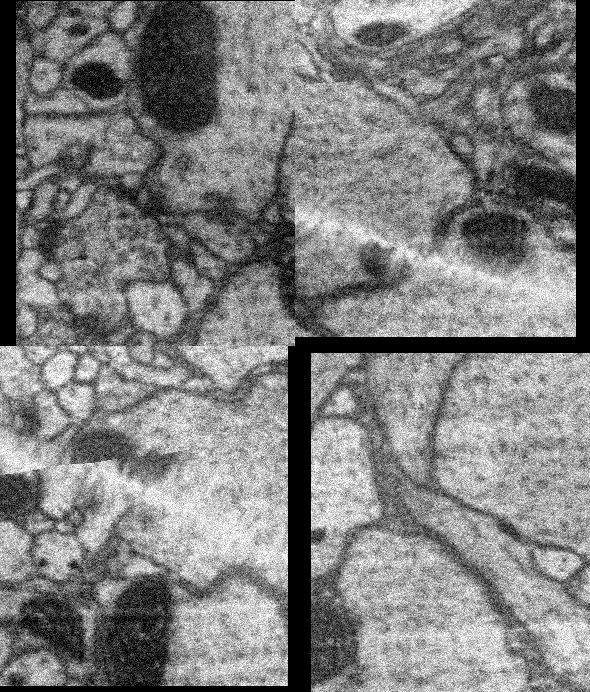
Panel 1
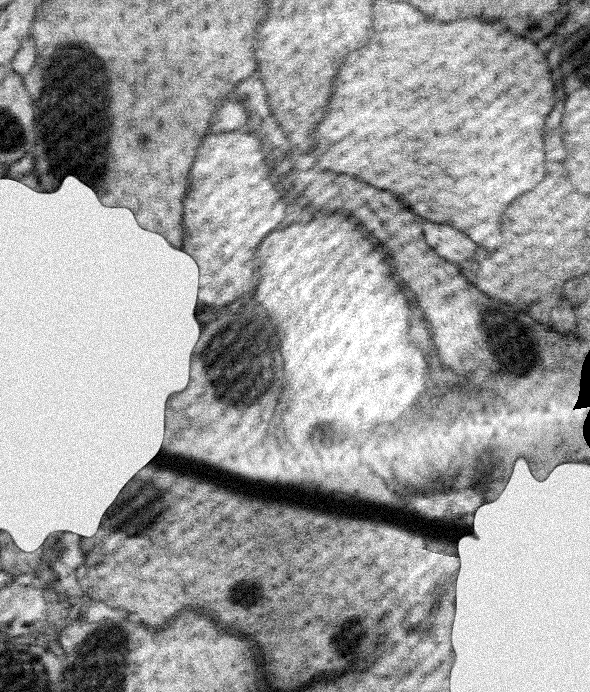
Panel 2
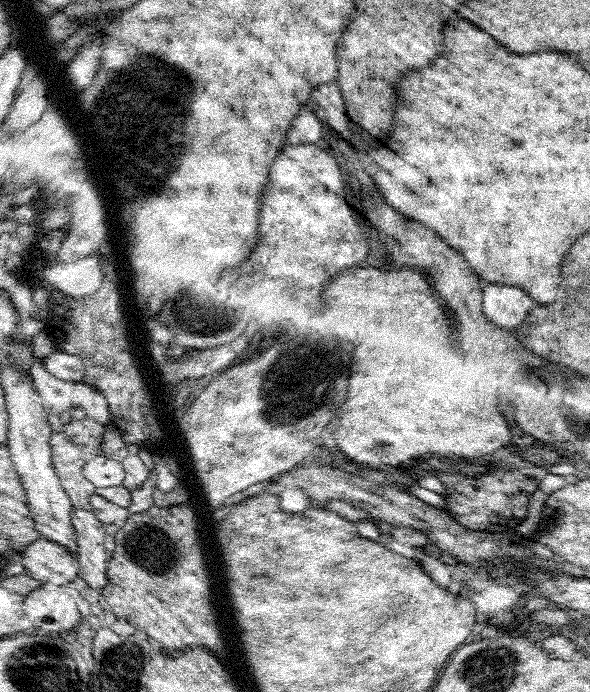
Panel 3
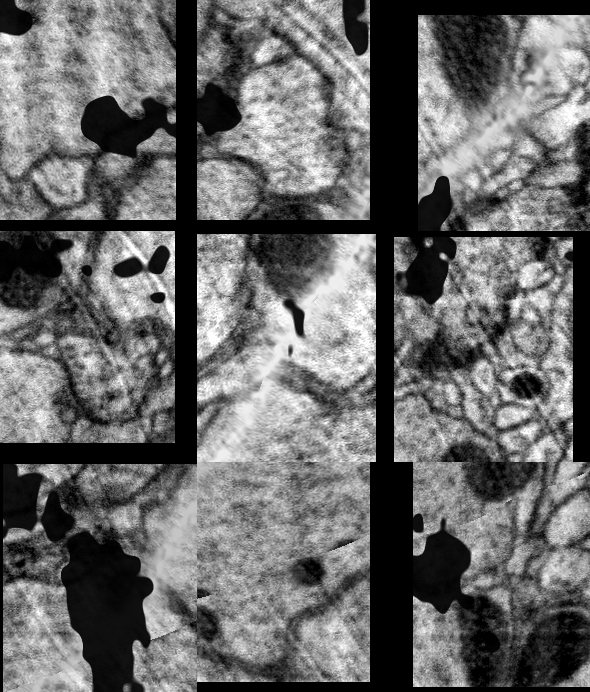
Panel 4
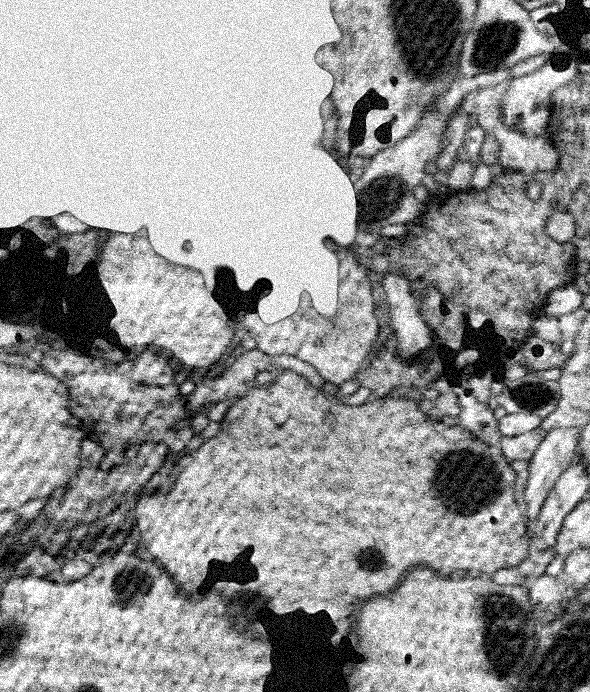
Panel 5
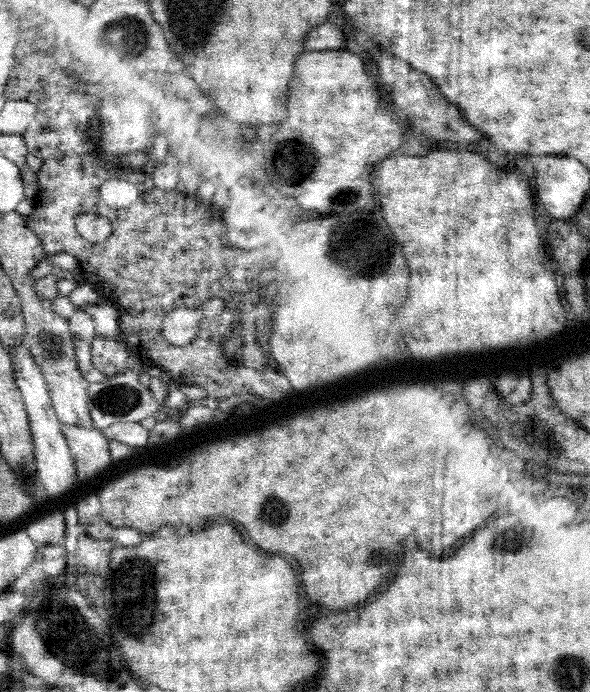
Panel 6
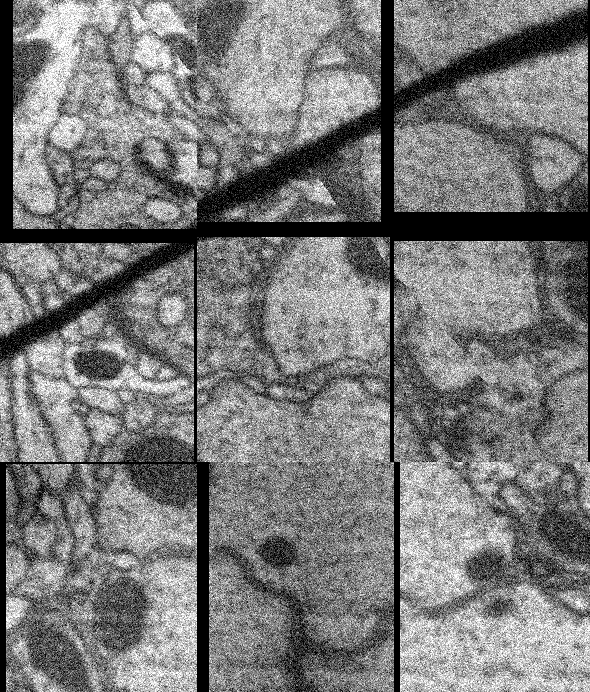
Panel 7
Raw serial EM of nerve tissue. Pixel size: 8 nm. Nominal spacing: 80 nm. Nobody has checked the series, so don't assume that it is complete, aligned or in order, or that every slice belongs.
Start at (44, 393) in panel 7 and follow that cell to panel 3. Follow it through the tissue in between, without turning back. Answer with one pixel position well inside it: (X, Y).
(89, 529)

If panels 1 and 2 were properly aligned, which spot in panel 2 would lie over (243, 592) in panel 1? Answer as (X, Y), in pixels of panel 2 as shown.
(202, 635)

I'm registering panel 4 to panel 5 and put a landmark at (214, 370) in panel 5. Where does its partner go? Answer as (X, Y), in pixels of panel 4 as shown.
(202, 366)

